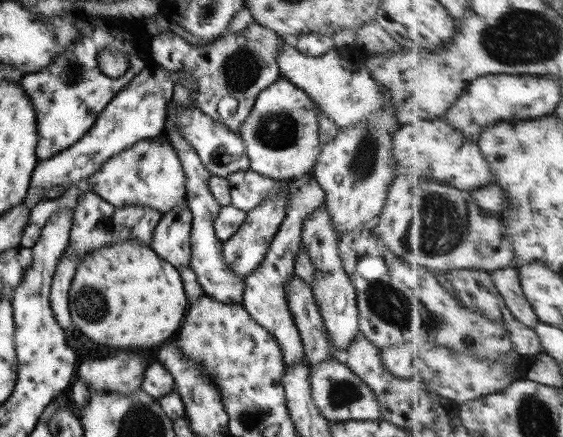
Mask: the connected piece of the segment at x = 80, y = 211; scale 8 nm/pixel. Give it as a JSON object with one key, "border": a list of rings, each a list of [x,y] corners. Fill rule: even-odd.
{"border":[[[89,190],[80,192],[72,217],[66,251],[74,253],[78,263],[80,258],[90,251],[122,239],[136,239],[139,243],[148,246],[154,227],[159,222],[160,214],[157,210],[151,210],[142,205],[134,205],[131,210],[113,207]]]}

